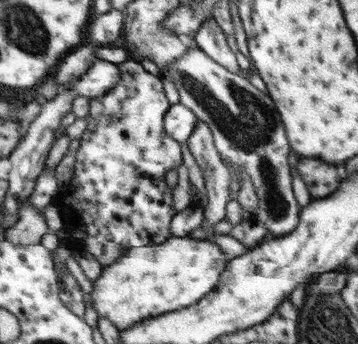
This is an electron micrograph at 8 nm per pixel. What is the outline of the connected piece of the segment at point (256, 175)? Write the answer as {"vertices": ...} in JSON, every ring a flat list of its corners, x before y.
{"vertices":[[187,47,187,52,174,62,160,68,160,77,167,78,176,86,176,92,180,96,178,103,188,108,198,121,204,122,211,131,213,146,217,154,225,162,236,165,241,175,247,175,252,183,256,198,257,211,253,219,260,222,272,237,282,237,291,233,298,222,298,206,292,196,290,186,290,168,286,162,286,156,290,152,286,137,284,136,283,124,280,122,279,112,276,111,272,100,266,94,258,92,254,86,250,86,244,78,236,76,236,73,216,63,210,55,206,55,198,47]]}

